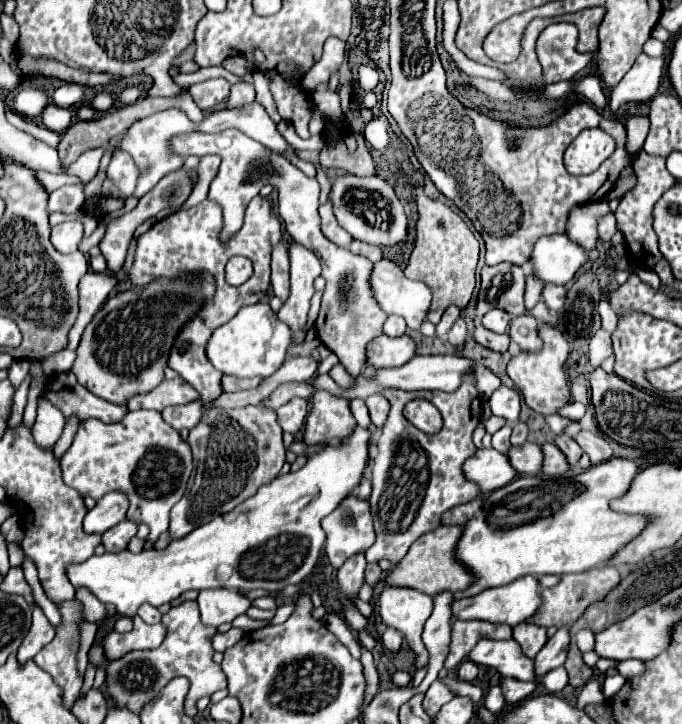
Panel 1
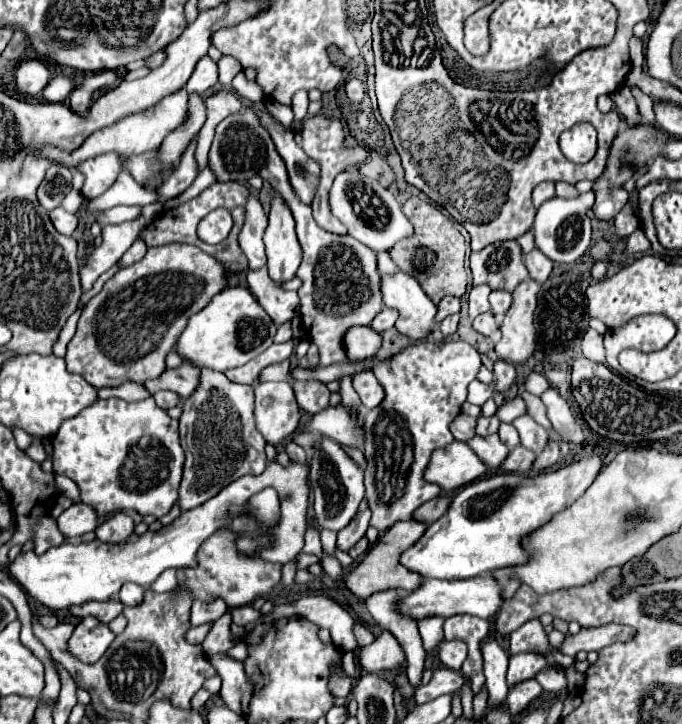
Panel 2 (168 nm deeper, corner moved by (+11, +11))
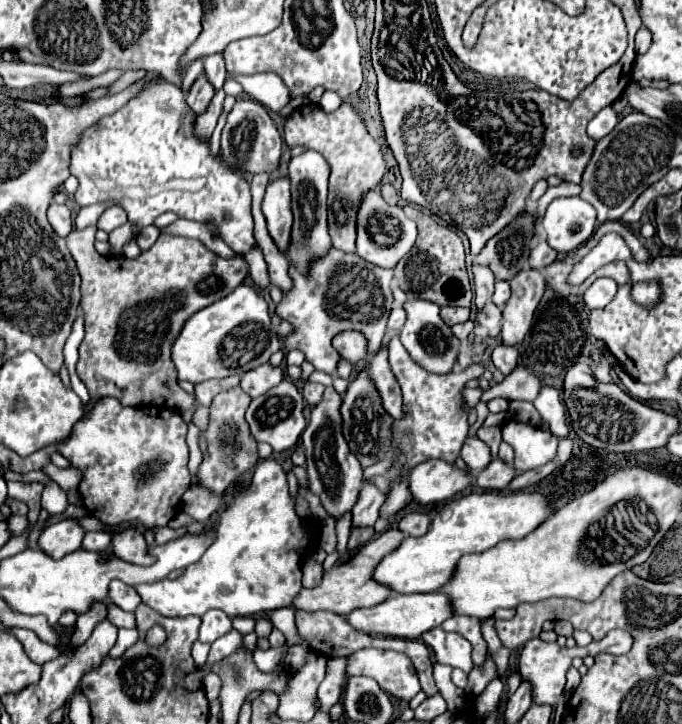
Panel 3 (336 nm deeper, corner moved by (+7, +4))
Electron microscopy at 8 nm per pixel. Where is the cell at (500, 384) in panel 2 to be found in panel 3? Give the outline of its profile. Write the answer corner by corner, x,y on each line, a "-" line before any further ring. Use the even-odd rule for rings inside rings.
503,343
497,345
493,349
493,363
503,375
509,375
513,371
513,367
517,365
517,349
503,345

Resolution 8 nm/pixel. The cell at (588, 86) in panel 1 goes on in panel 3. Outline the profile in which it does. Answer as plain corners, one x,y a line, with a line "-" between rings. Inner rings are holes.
605,107
589,125
587,125
587,135
591,139
603,139
605,135
609,135
613,131
613,127
617,125
617,115
611,107

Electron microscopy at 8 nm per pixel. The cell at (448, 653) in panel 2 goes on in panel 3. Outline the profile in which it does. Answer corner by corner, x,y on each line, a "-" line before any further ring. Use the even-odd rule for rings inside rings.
433,627
433,631
425,631
425,635
421,635
421,641
433,649
435,659
439,663
451,665
451,667
459,667
465,673
469,673
473,667
471,661
471,647
467,643
467,639
463,639
457,633
447,633
441,627

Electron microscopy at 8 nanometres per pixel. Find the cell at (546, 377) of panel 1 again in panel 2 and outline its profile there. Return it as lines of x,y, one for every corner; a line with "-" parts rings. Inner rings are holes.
535,280
521,282
513,292
513,304
501,324
501,340
495,344
497,358
515,366
527,364
537,350
537,328
533,314
537,308
539,284

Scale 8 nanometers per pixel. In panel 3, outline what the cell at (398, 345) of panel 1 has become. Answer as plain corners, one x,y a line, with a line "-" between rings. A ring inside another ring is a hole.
341,331
333,337
333,347
349,363
359,363
367,355
367,341
359,331

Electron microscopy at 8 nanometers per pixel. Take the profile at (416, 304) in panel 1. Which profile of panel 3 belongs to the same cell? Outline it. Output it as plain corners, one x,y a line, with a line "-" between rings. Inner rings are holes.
413,299
405,303
407,323
401,329
401,341
409,355
427,371
431,373
449,373
457,363
459,353
459,339
451,333
451,329
439,317
439,307
435,303
427,303
421,299

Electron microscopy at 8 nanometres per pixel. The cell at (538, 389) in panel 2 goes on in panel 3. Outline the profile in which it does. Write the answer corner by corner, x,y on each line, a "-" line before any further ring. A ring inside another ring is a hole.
517,365
509,377
493,385
491,389
483,391
481,401
487,402
495,397
503,397
507,401
533,401
539,389
541,389
541,381
531,371

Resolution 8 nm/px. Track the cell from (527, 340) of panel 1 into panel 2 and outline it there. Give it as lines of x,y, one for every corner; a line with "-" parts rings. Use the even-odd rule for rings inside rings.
493,290
491,296
489,296
489,302
491,302
491,312
495,314
495,318
501,322
509,304
513,302
511,294
509,292
503,292
503,290

